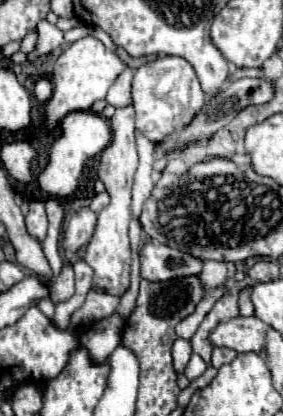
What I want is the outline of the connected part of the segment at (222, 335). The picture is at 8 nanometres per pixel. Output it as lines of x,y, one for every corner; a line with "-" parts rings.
251,316
251,318
231,318
223,324
217,324
211,330
209,342
211,346
225,346
225,348
233,348
237,352
259,352
265,344
265,324

